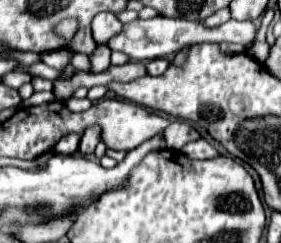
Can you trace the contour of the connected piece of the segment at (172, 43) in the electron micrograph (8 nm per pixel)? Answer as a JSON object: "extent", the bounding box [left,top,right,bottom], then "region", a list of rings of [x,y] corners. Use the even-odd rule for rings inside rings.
{"extent":[108,16,256,62],"region":[[[156,16],[150,20],[136,20],[132,24],[126,24],[124,30],[120,34],[116,34],[114,38],[110,38],[108,48],[110,50],[118,50],[130,56],[132,62],[144,62],[144,60],[154,60],[154,58],[166,58],[176,54],[178,50],[192,46],[192,44],[202,44],[202,42],[238,42],[238,44],[248,44],[254,42],[256,36],[256,28],[252,22],[238,22],[238,20],[228,20],[222,26],[216,28],[206,28],[202,22],[192,22],[192,20],[182,20],[182,18],[164,18],[164,16]],[[136,24],[138,28],[132,30],[130,26]]]}

